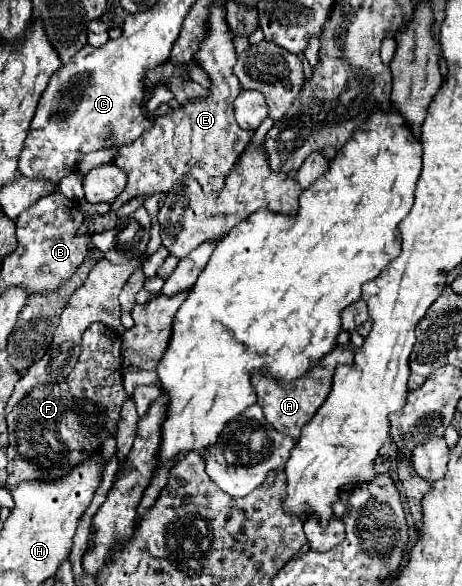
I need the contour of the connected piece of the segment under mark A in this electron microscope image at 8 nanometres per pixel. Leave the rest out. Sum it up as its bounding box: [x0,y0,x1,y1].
[251,345,353,441]

